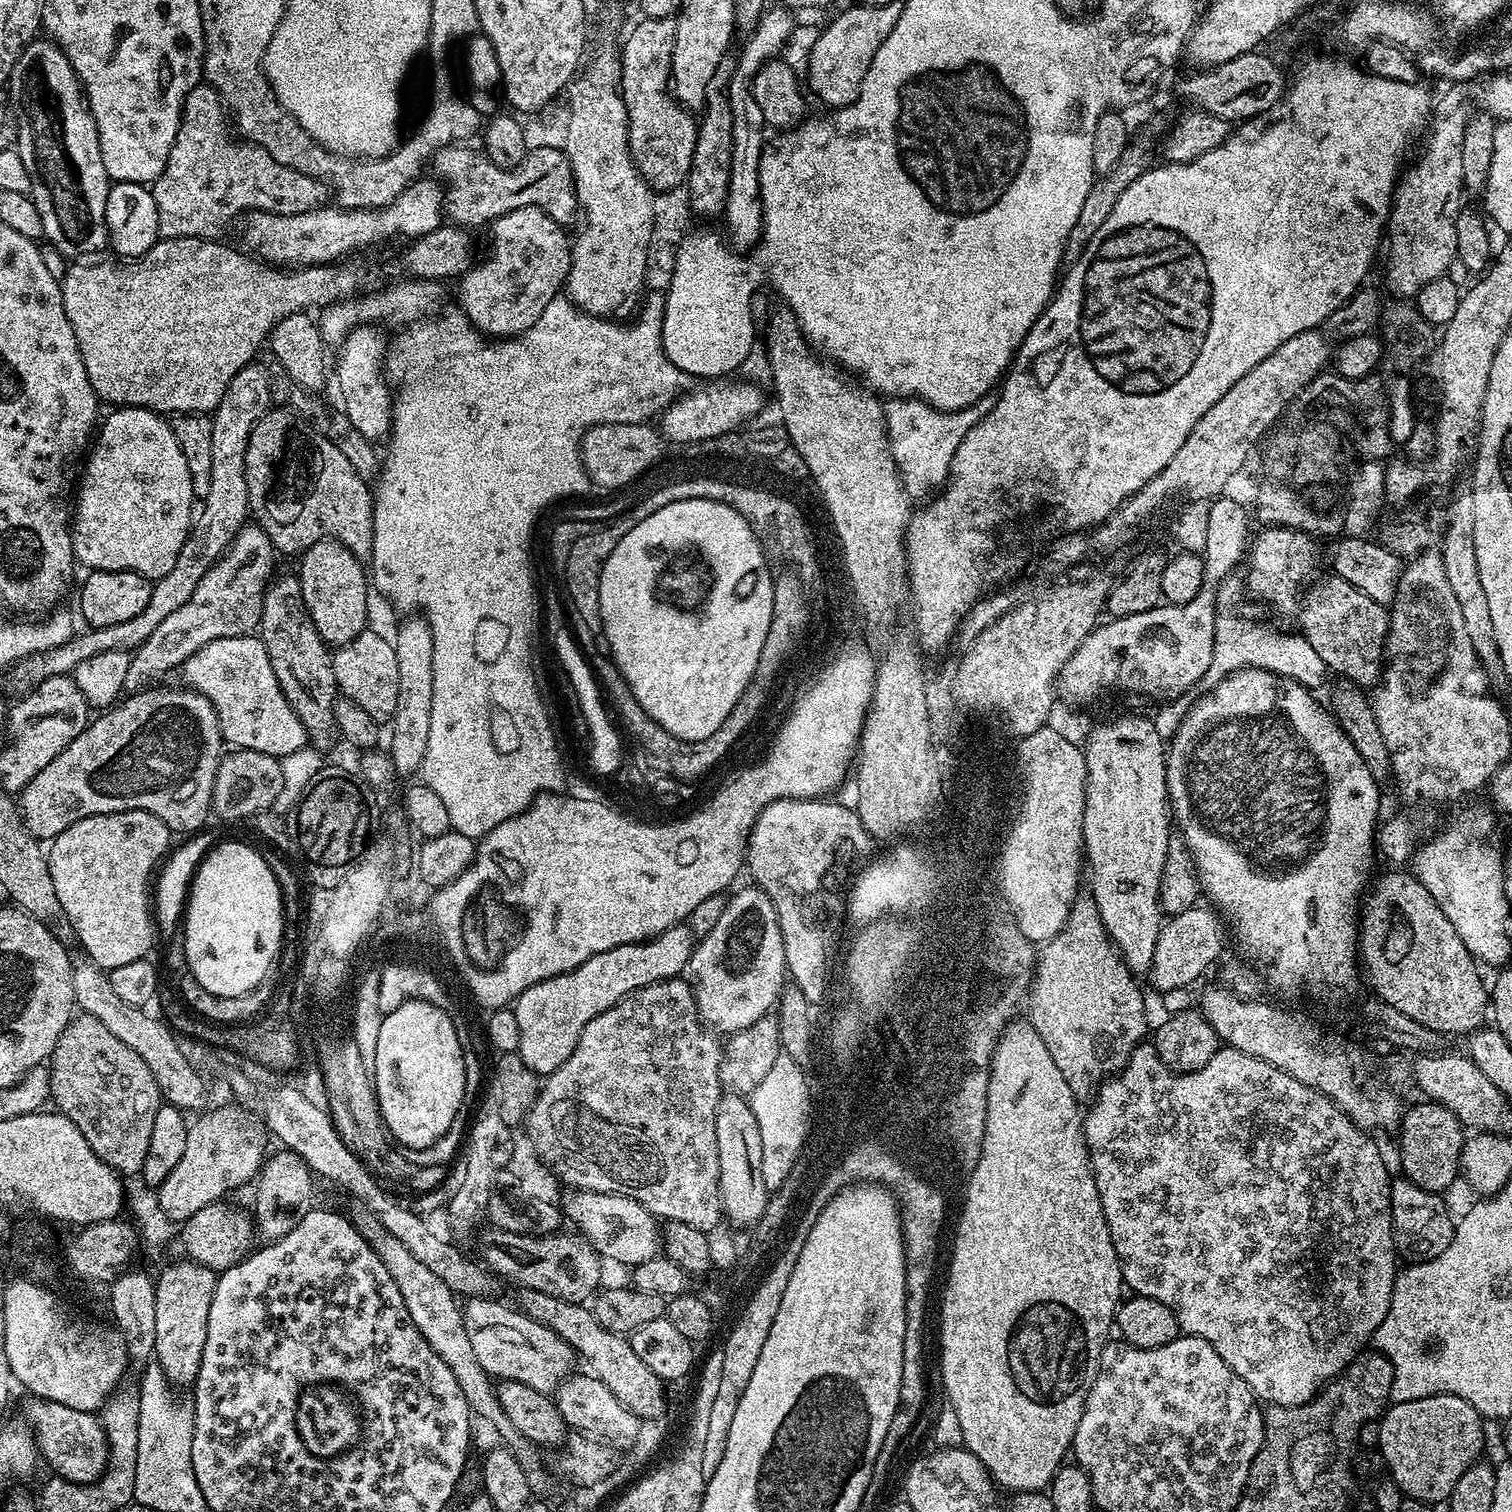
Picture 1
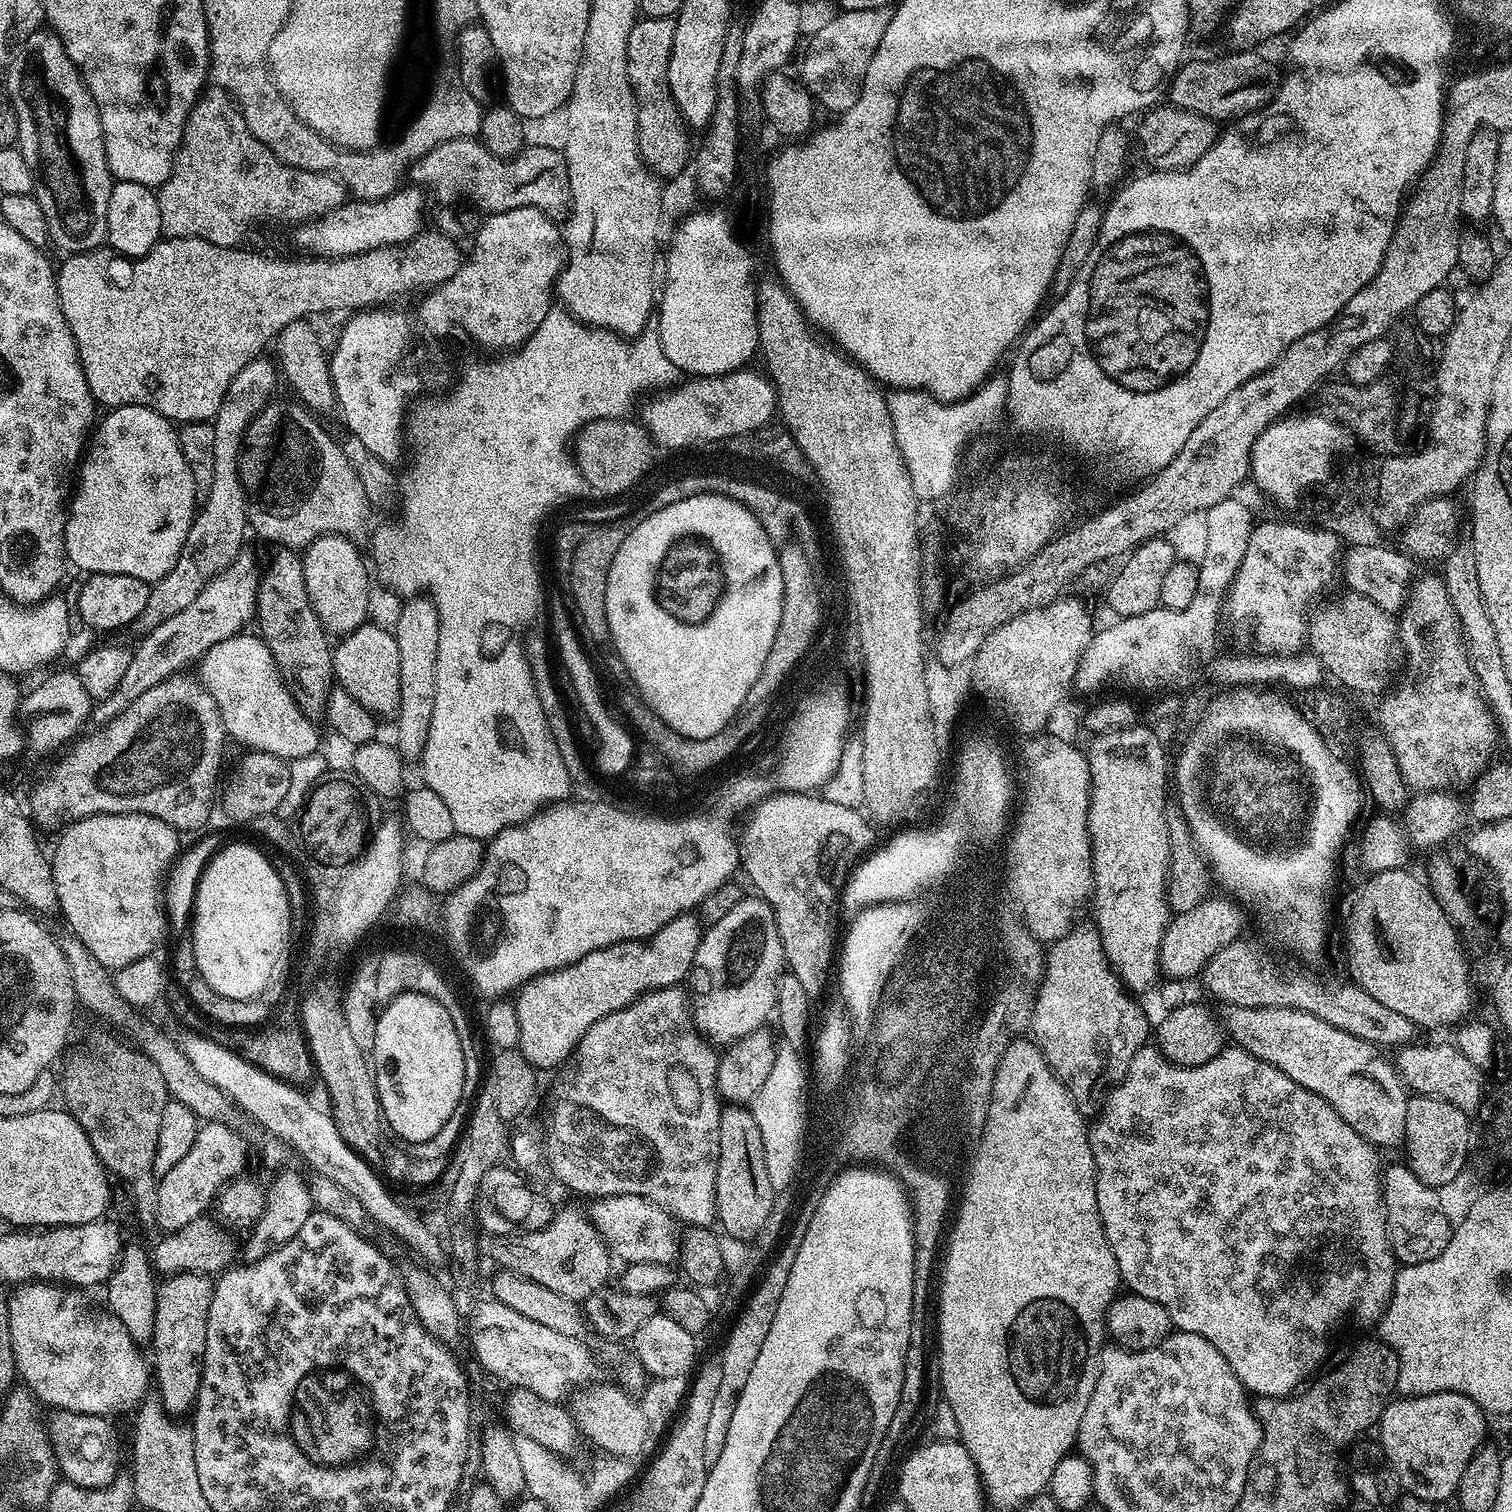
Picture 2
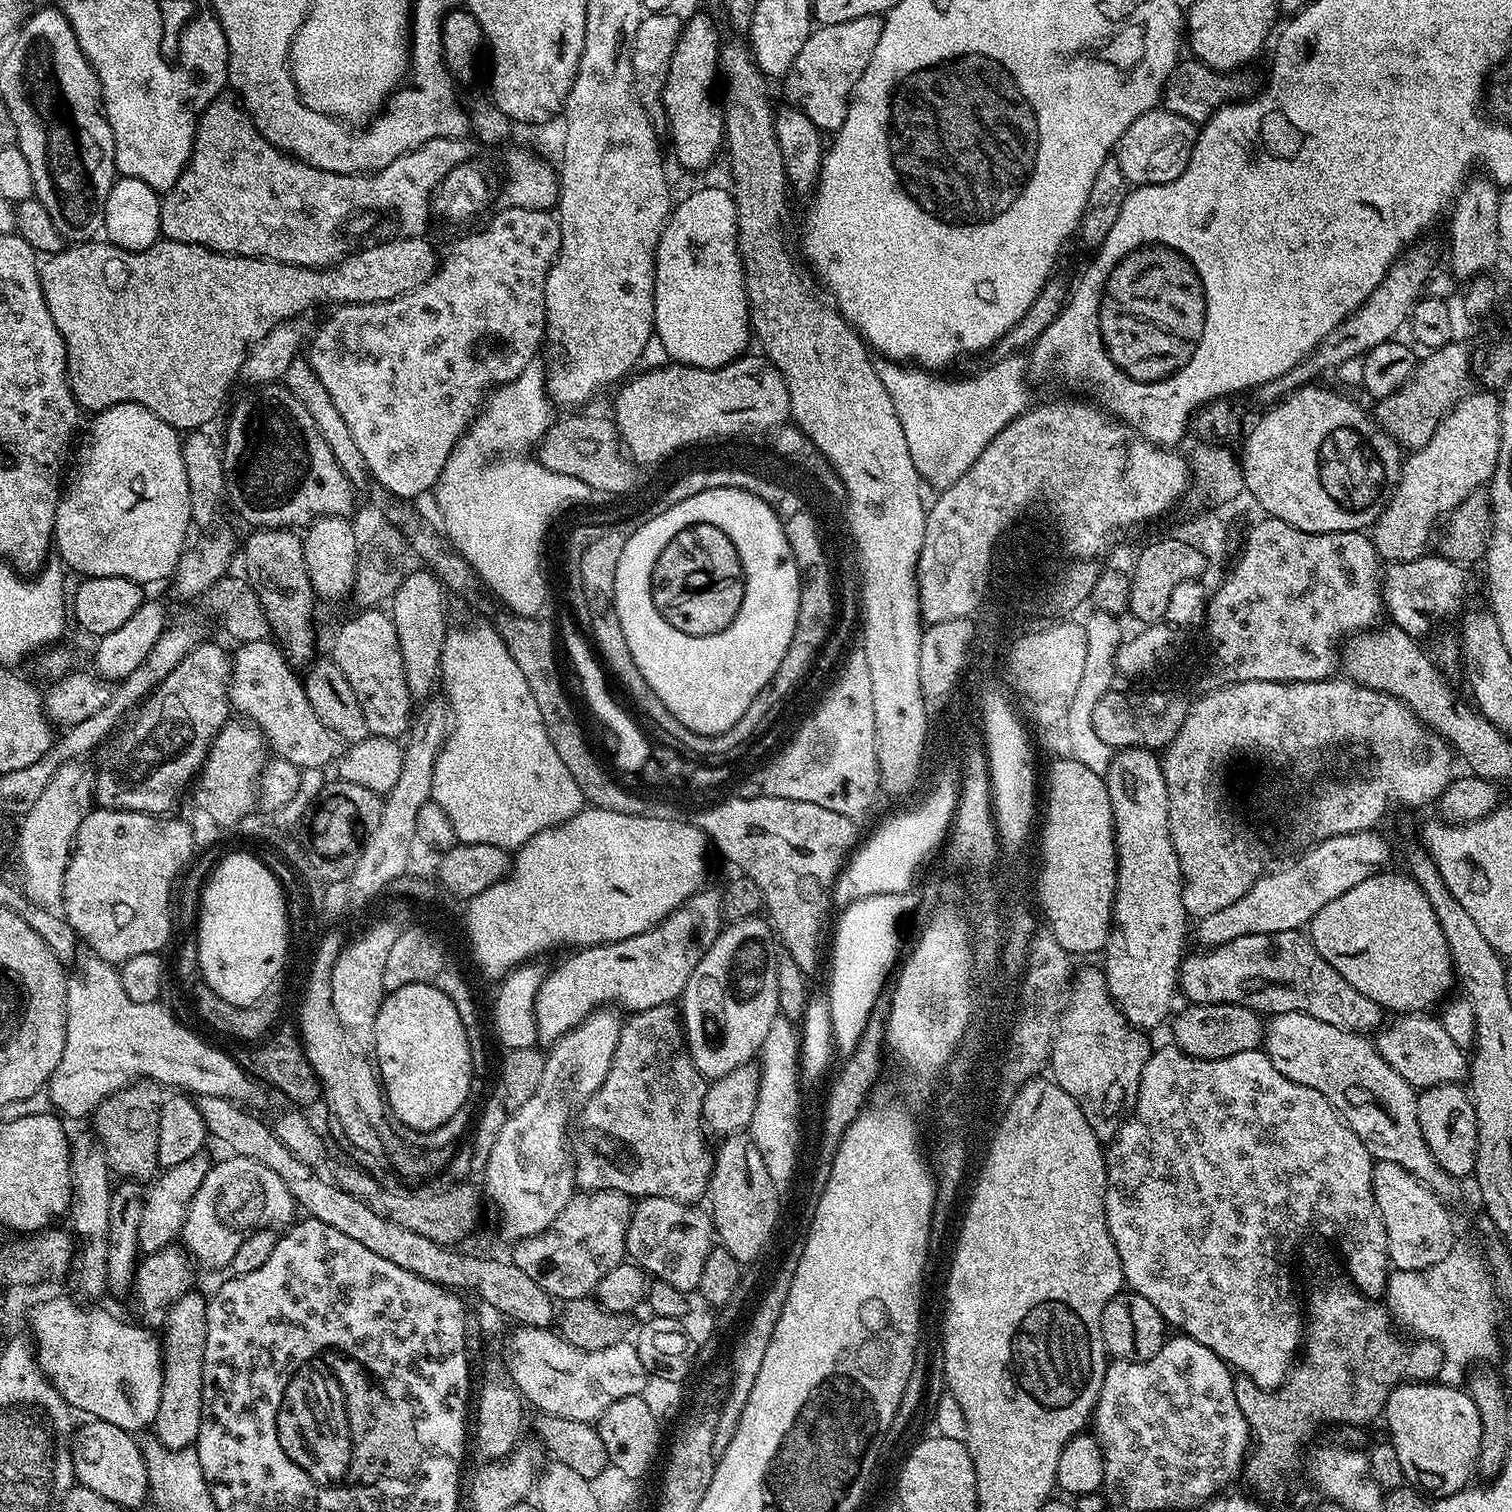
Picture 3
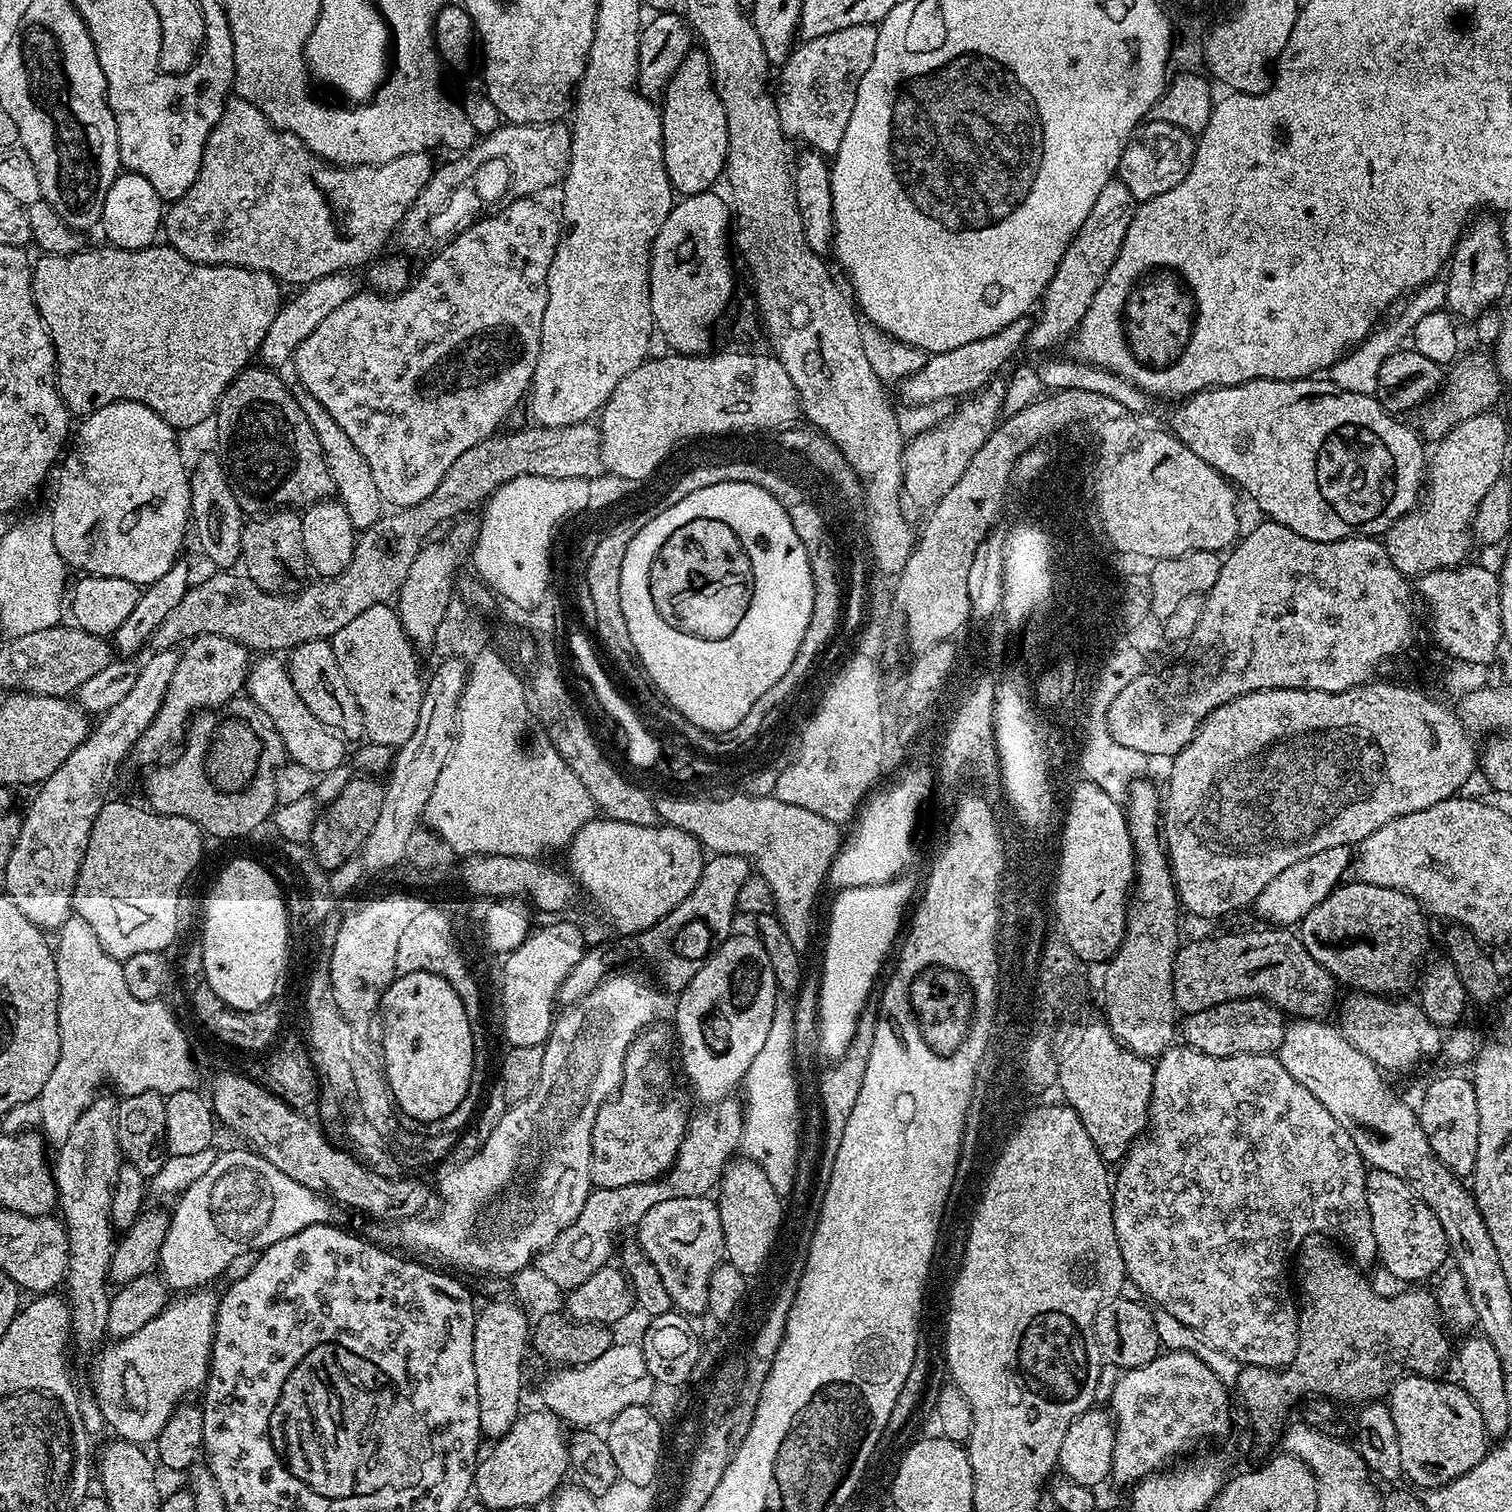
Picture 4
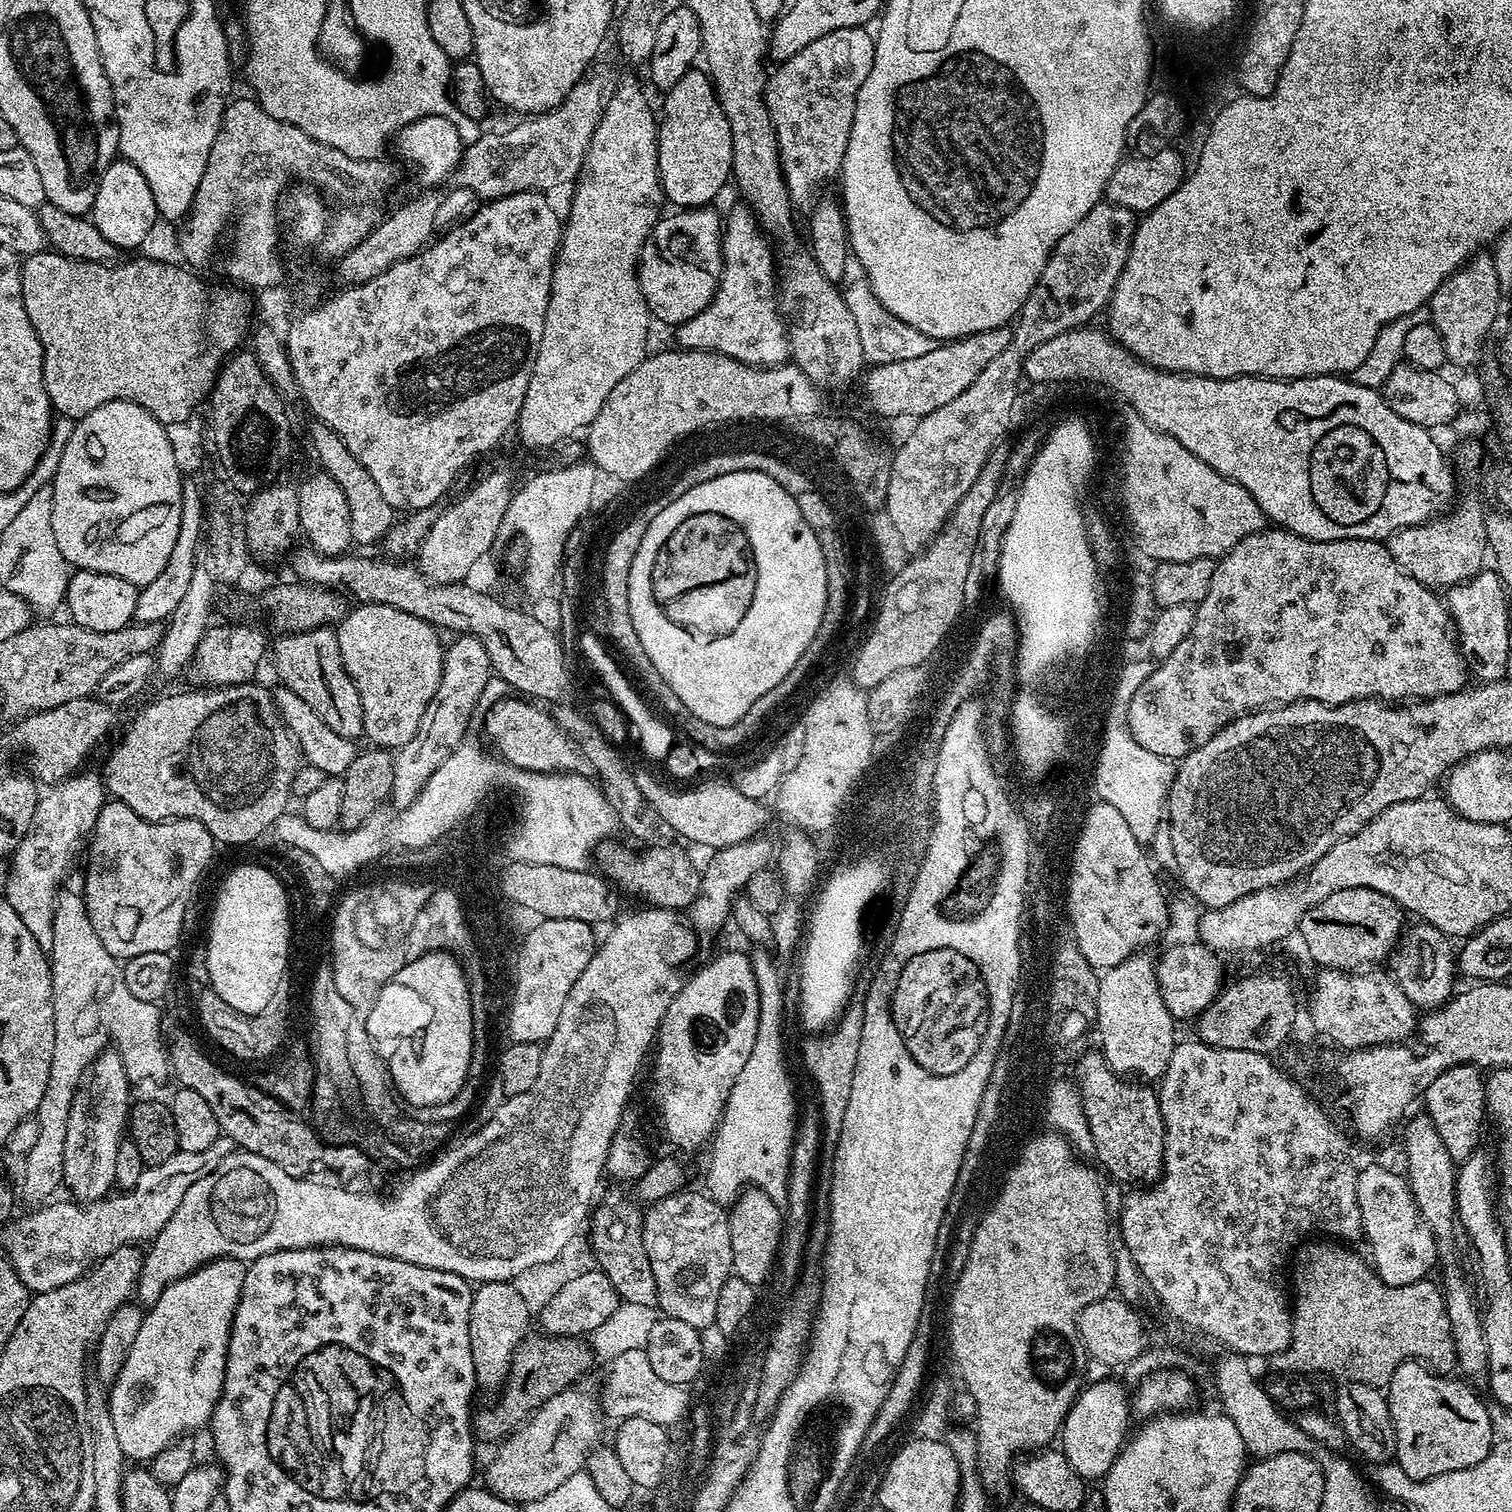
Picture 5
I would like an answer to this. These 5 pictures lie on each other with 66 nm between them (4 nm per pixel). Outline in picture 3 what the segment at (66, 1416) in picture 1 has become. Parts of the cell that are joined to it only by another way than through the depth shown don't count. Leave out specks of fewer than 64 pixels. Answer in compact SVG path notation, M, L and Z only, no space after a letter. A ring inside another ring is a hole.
M89 1419L88 1424L79 1425L72 1441L72 1461L76 1471L76 1484L82 1488L94 1490L94 1494L102 1494L102 1498L110 1498L121 1510L140 1508L149 1499L148 1471L144 1461L144 1450L141 1441L135 1435L105 1420Z

